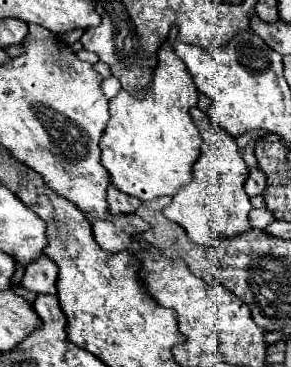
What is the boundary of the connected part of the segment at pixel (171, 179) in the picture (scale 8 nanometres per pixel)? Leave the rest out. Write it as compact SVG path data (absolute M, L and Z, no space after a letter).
M165 41L145 97L135 99L127 91L119 91L119 95L109 101L111 119L99 145L103 151L101 163L111 175L111 185L141 201L153 201L159 197L173 197L179 187L189 183L193 163L203 143L189 115L189 109L195 105L197 89L193 77Z

